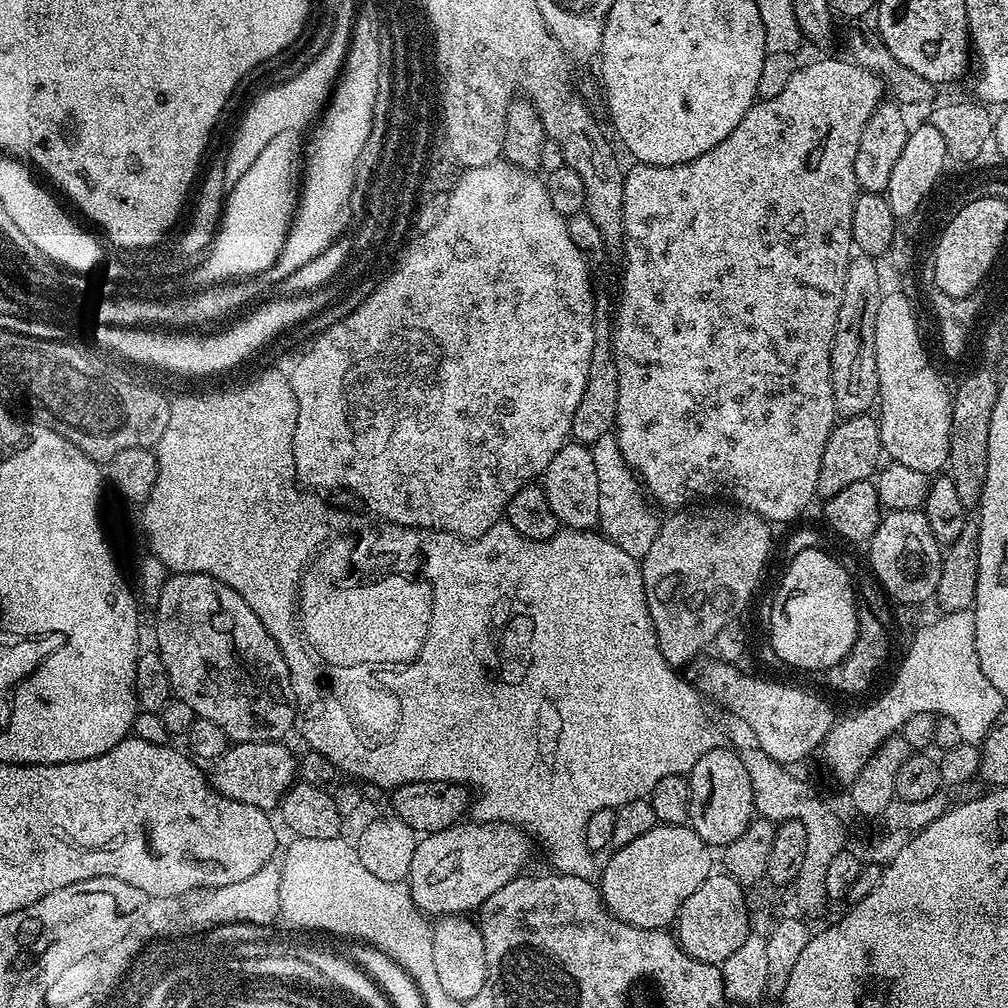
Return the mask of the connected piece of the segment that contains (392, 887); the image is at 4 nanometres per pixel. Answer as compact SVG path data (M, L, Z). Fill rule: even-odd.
M296 838L279 865L283 885L283 907L287 916L312 918L312 930L328 926L326 914L358 914L362 930L376 930L372 947L398 962L420 992L436 992L438 969L434 963L434 934L429 917L414 902L407 883L384 882L370 874L356 853L351 839Z

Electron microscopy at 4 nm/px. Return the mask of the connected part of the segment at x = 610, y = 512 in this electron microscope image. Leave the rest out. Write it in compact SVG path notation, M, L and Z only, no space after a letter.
M610 434L603 435L591 445L591 449L598 481L599 522L597 527L601 535L621 547L630 557L642 560L650 550L654 538L657 537L660 520L650 512L648 507L644 506L645 497L640 491L639 479L622 458L615 437Z

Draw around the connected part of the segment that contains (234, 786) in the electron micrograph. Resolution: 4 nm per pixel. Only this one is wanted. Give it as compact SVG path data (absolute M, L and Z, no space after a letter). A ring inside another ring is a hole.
M283 741L233 743L210 768L210 783L226 798L246 802L246 806L258 806L272 810L283 796L297 783L299 761L296 754L285 747Z

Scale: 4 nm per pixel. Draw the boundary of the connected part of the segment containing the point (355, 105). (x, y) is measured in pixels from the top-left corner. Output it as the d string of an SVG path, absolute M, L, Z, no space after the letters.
M368 8L368 12L357 11L356 20L352 23L352 37L344 69L336 79L336 86L328 97L322 115L315 121L303 145L302 183L298 188L295 216L288 227L288 236L281 252L269 267L276 286L283 285L300 266L311 265L316 252L335 236L347 219L352 164L361 148L358 126L367 124L371 119L372 101L376 95L377 68L380 62L378 32L376 11L372 12L372 8Z

